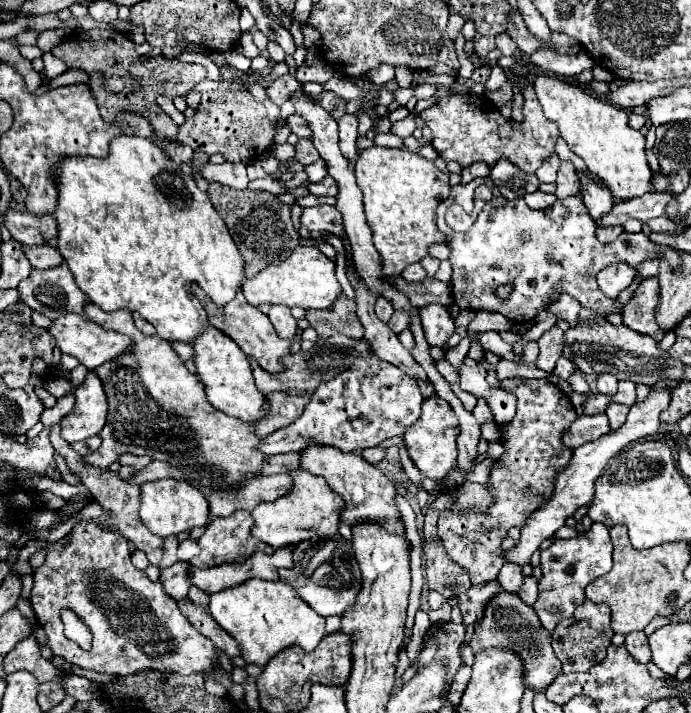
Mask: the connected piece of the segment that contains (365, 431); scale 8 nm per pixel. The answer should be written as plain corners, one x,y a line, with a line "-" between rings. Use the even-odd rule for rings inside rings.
374,354
358,356
348,370
316,388
304,414
296,422
260,440
258,448
264,456
276,456
304,450
308,444
328,444
342,452
380,446
392,436
404,436
406,428
418,420
423,400
416,380
400,368

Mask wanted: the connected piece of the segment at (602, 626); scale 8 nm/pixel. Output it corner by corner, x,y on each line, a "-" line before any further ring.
584,600
584,604
580,604
570,618
556,626
556,632
552,632
552,648
560,658
564,672
586,672
606,656
612,636
614,630
610,626
610,608
606,604
592,604
590,600

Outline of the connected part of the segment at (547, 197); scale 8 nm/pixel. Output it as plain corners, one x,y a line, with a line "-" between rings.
536,190
536,192
532,192
532,194
524,194
524,200
526,200
526,204
528,204
530,208
540,210
540,208
552,206
552,204
556,202
556,196
554,196
554,194
544,194
544,192

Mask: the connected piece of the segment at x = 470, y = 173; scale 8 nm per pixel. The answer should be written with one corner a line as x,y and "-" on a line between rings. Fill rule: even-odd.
474,162
474,164
470,164
470,166
466,166
464,170
462,170
462,184
468,184
470,180
474,180
474,178
478,178
478,176
488,176
490,174
490,166
488,164
484,164
484,162

